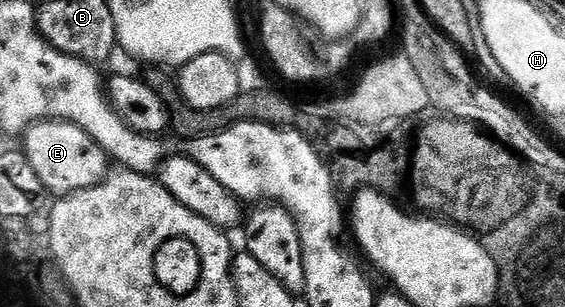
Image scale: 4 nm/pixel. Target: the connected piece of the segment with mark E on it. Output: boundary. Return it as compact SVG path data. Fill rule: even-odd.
M38 121L24 134L24 152L47 194L67 197L70 193L96 187L108 172L108 158L99 145L80 127L67 121Z

